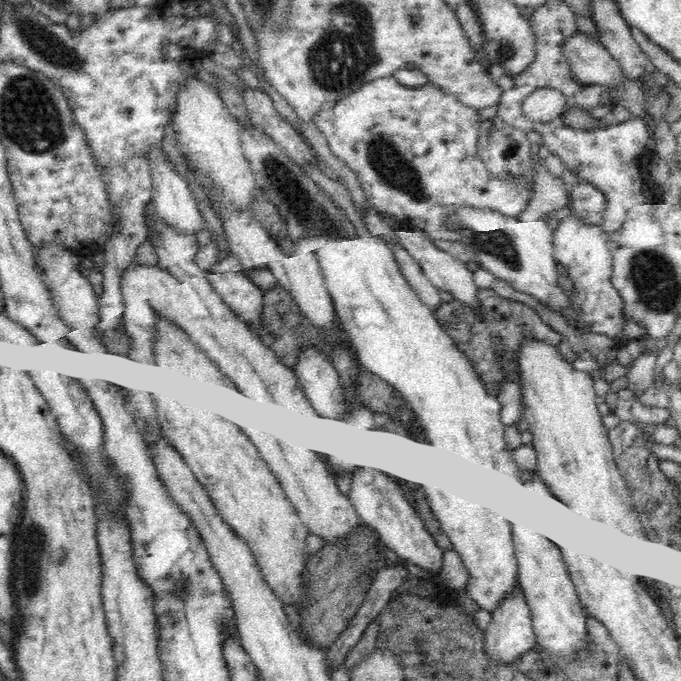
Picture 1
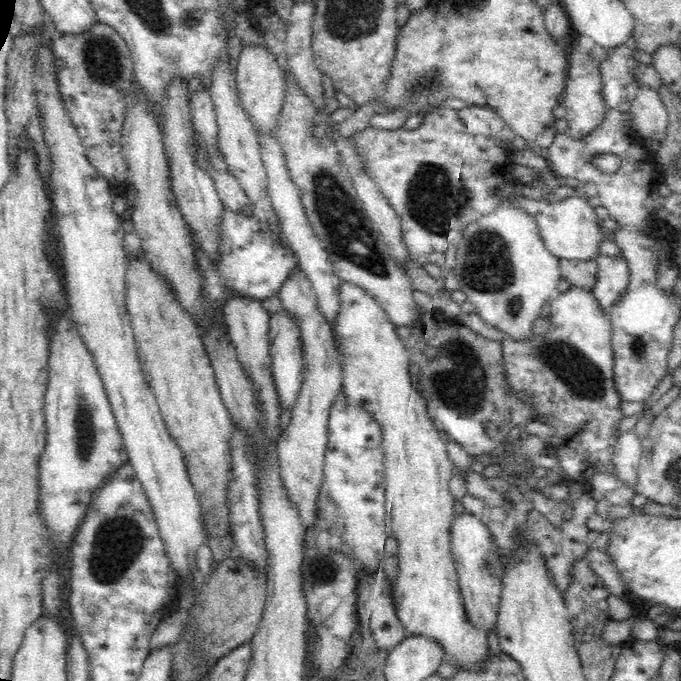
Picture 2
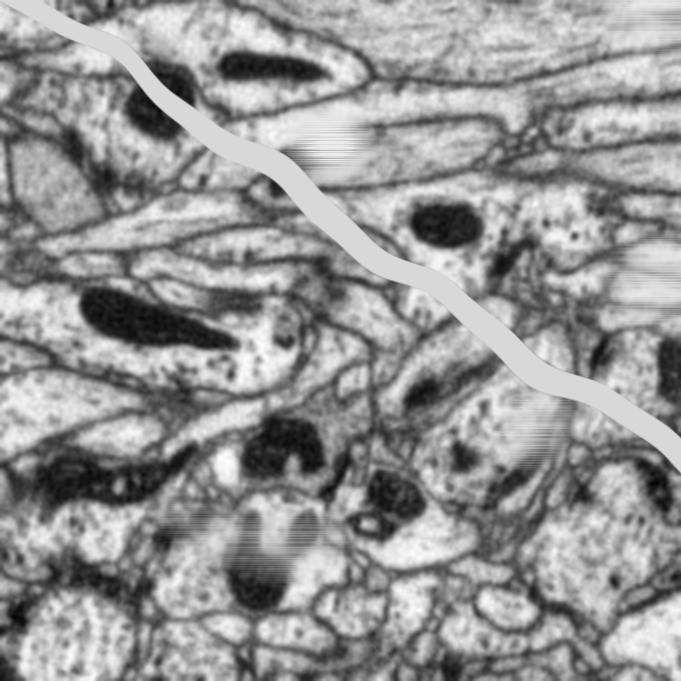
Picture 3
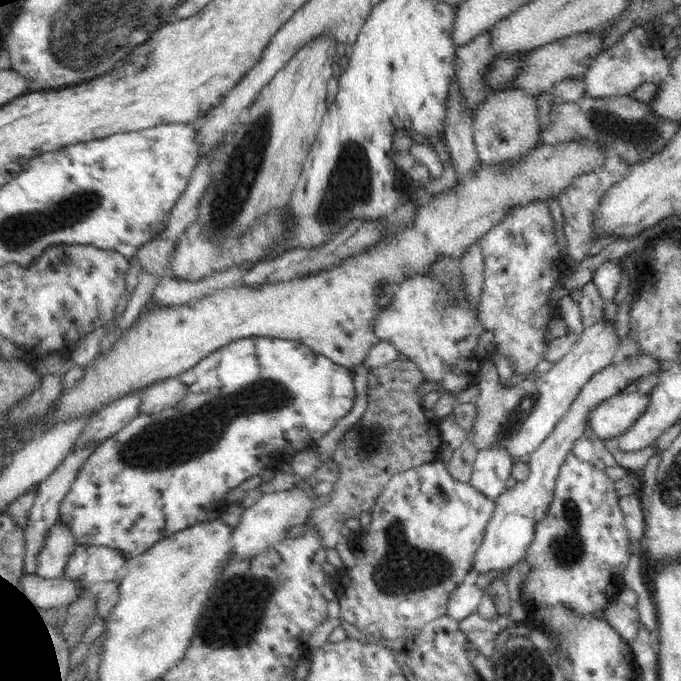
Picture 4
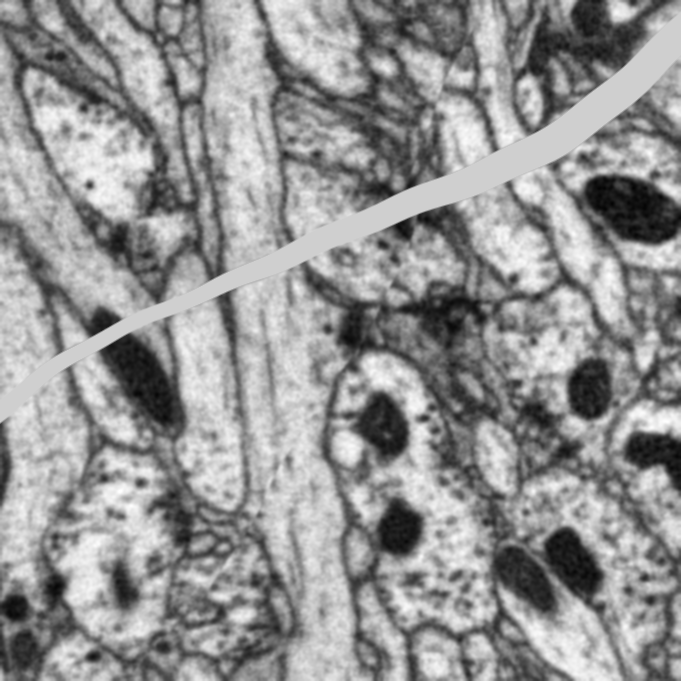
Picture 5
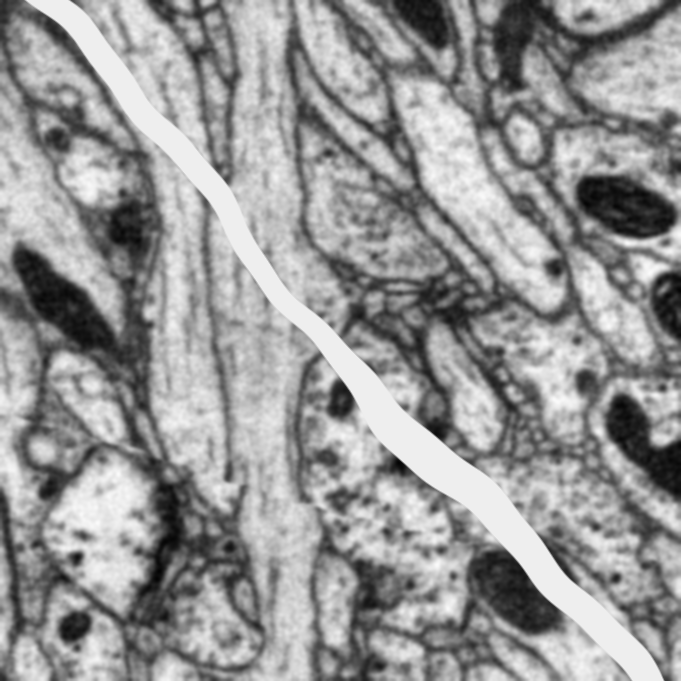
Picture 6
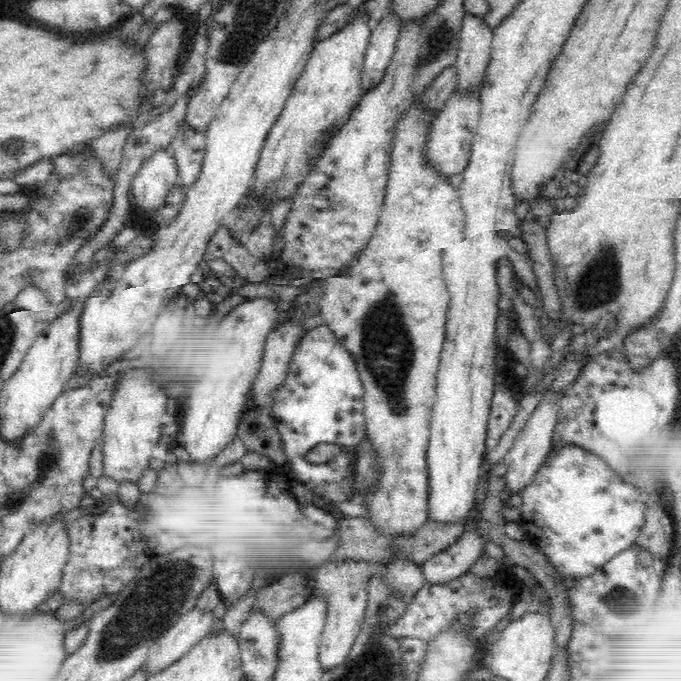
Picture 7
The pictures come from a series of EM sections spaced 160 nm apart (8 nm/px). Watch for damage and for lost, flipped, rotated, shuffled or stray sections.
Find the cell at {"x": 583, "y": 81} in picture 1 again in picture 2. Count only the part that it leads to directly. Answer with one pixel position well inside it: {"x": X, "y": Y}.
{"x": 649, "y": 118}

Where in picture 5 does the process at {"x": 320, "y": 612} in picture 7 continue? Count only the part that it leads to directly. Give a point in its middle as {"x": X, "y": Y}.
{"x": 439, "y": 665}

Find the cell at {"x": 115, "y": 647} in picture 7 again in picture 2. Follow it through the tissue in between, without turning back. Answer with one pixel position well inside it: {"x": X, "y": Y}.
{"x": 376, "y": 366}

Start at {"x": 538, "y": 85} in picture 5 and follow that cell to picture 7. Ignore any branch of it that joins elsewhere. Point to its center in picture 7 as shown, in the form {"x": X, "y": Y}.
{"x": 156, "y": 177}

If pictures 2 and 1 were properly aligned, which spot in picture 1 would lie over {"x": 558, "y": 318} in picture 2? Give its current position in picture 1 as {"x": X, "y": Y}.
{"x": 562, "y": 261}

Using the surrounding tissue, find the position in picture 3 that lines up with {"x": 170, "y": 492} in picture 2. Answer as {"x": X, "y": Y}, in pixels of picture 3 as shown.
{"x": 198, "y": 170}

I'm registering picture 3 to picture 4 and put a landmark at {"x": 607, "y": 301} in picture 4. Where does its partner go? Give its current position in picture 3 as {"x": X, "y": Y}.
{"x": 554, "y": 497}

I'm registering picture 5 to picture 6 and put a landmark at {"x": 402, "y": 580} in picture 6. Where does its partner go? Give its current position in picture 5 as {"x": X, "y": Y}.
{"x": 431, "y": 563}

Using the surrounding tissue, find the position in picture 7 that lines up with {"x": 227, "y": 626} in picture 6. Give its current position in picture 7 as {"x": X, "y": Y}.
{"x": 456, "y": 609}

